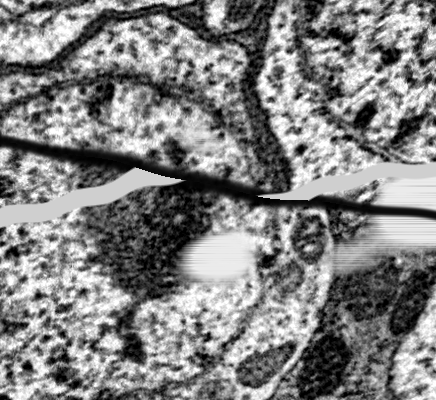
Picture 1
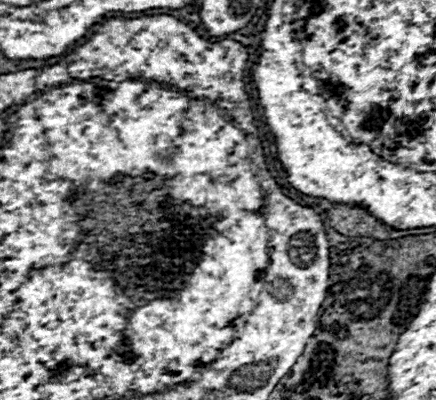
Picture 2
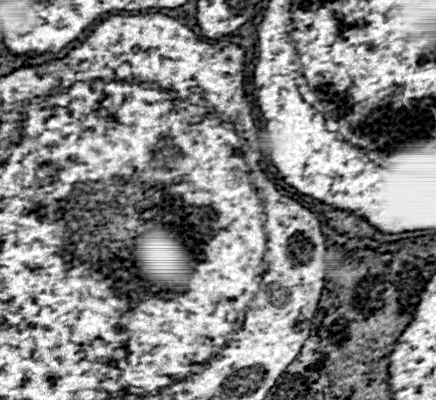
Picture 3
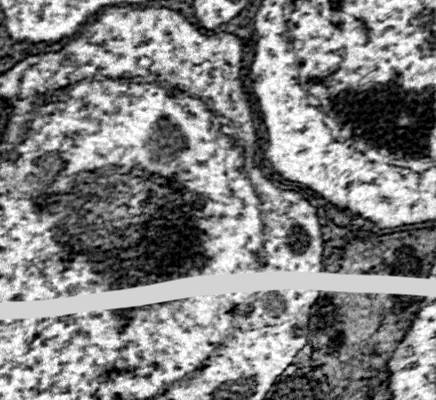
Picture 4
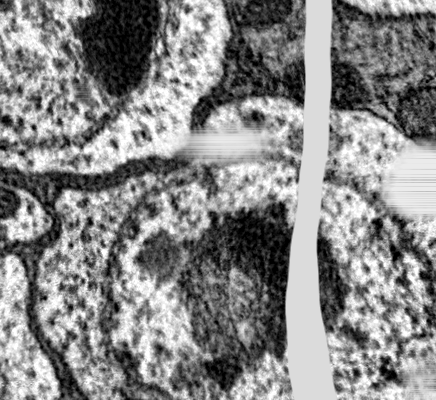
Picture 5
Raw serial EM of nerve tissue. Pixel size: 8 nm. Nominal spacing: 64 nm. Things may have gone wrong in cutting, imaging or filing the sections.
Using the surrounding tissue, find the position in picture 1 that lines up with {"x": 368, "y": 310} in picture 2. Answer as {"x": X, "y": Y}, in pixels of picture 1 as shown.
{"x": 371, "y": 307}

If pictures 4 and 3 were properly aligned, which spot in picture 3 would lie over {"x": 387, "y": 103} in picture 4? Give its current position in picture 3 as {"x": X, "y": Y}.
{"x": 387, "y": 112}

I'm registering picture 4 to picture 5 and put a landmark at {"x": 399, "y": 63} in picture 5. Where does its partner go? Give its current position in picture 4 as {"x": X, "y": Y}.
{"x": 345, "y": 376}

